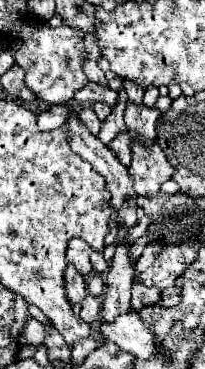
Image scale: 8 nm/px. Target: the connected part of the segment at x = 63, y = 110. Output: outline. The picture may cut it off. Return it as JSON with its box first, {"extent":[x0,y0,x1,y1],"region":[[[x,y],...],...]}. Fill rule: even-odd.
{"extent":[38,105,70,131],"region":[[[54,105],[48,111],[38,115],[38,129],[40,131],[54,131],[58,127],[64,127],[68,121],[70,109],[66,105]]]}

